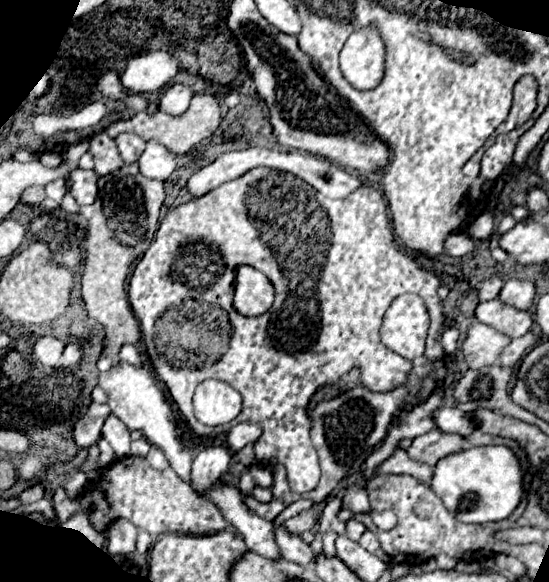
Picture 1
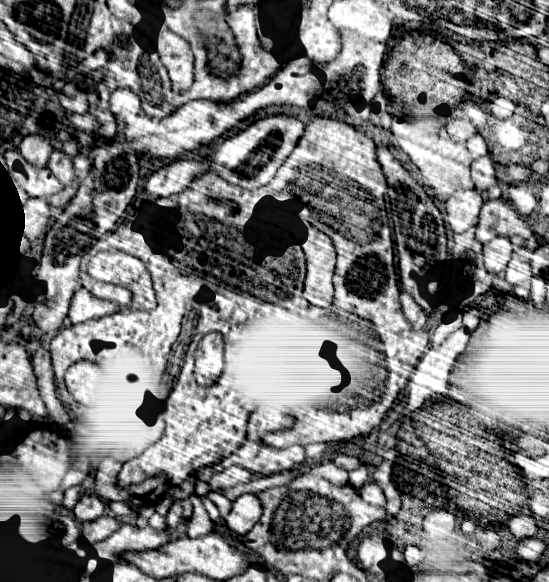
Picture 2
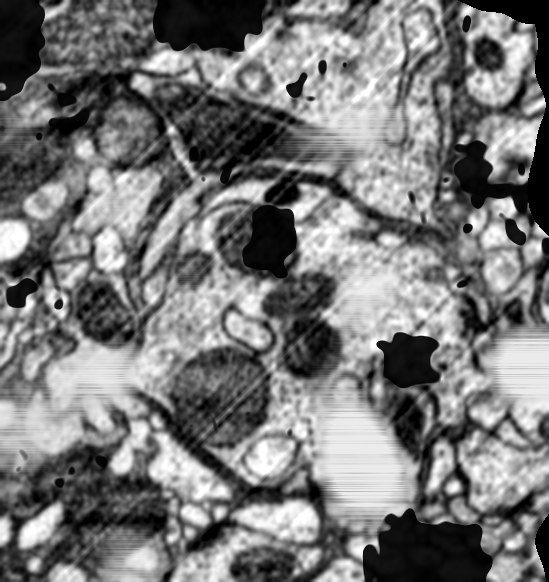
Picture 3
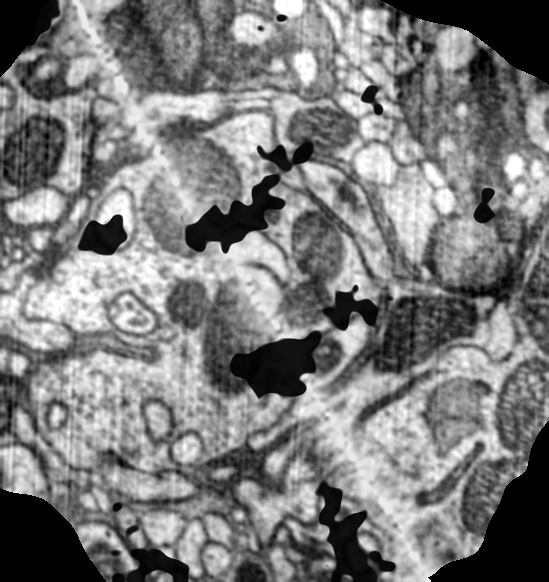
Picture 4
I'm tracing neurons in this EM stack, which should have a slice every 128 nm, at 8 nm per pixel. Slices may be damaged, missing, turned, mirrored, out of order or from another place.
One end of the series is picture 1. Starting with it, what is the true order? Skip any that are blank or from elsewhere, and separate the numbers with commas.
1, 3, 4, 2

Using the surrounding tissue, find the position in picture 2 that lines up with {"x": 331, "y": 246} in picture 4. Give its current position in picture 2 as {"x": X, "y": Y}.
{"x": 364, "y": 209}

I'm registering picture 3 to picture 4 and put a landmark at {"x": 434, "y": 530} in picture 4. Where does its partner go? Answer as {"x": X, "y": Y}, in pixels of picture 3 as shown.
{"x": 380, "y": 8}

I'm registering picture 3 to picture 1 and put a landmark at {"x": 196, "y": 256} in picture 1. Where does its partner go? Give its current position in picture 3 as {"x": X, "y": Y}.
{"x": 191, "y": 324}

